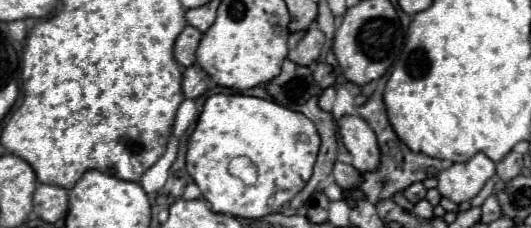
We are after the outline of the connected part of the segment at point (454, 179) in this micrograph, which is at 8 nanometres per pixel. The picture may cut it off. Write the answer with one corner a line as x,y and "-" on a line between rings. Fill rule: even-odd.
476,154
470,162
452,164
438,176
438,190
442,196
460,204
472,200
482,186
494,176
496,164
486,154

